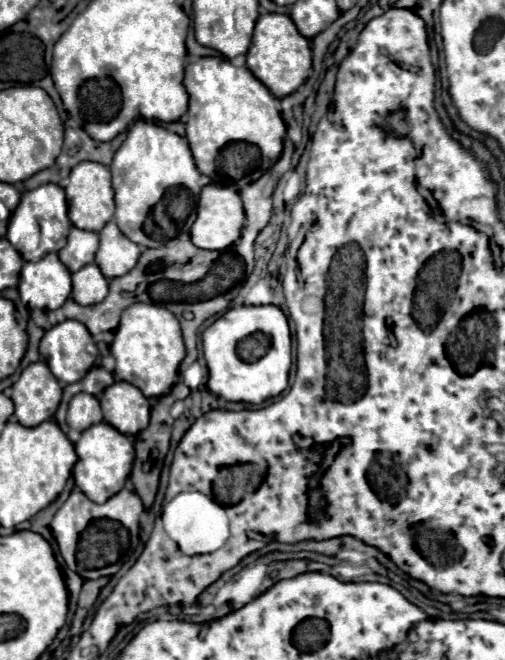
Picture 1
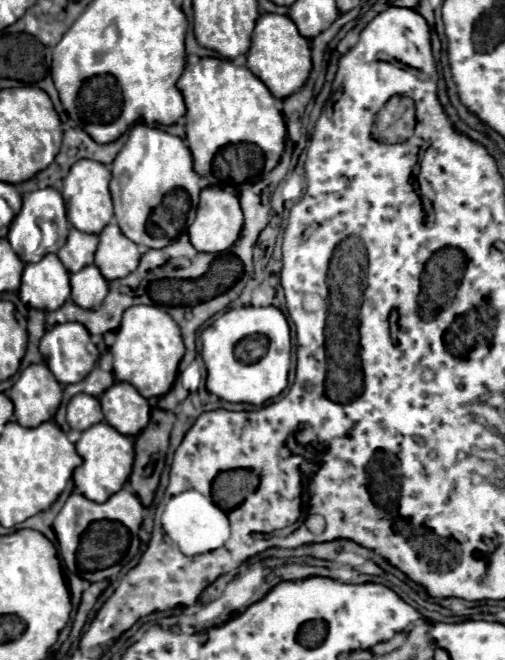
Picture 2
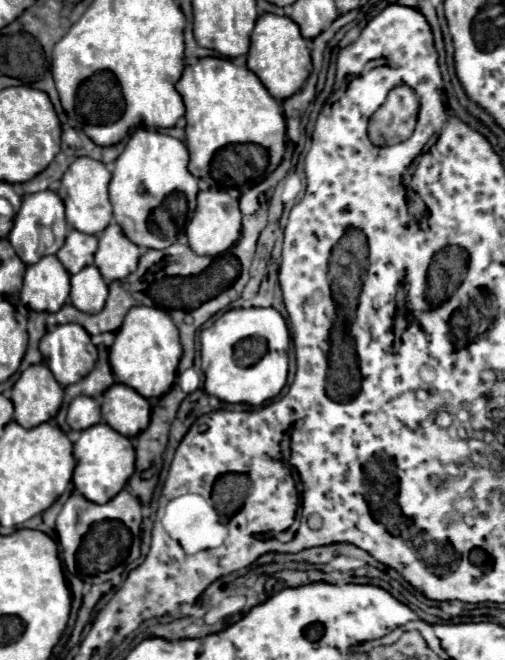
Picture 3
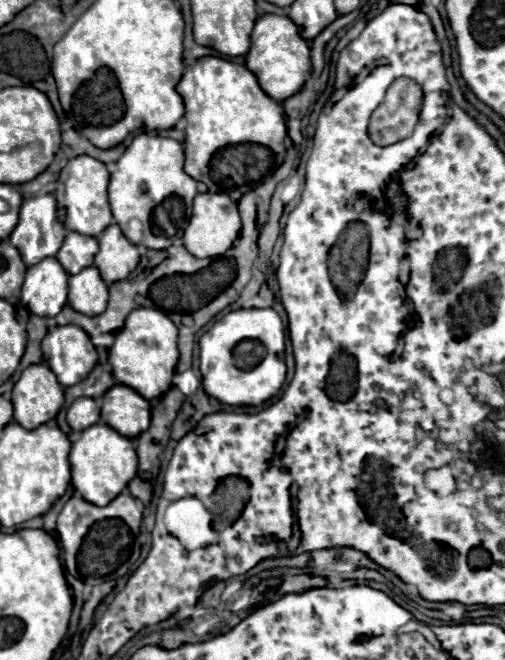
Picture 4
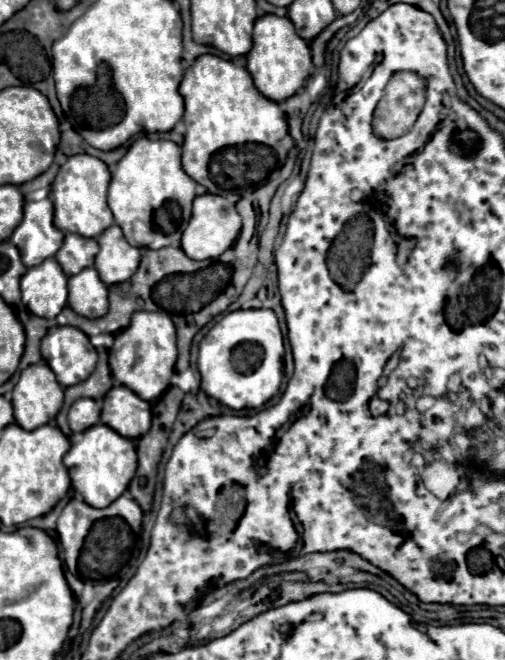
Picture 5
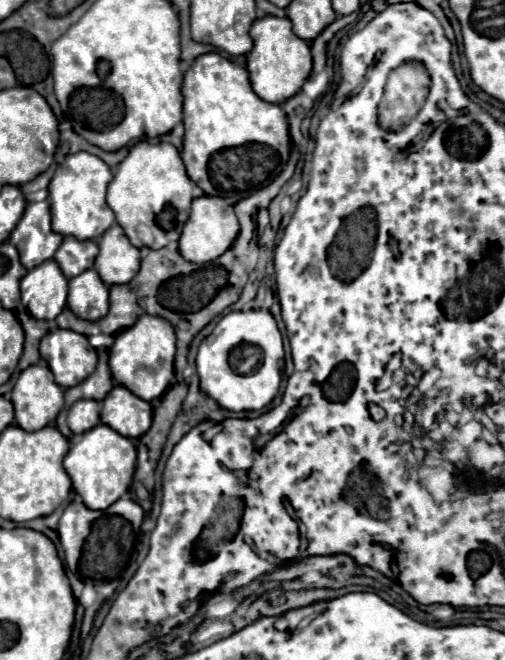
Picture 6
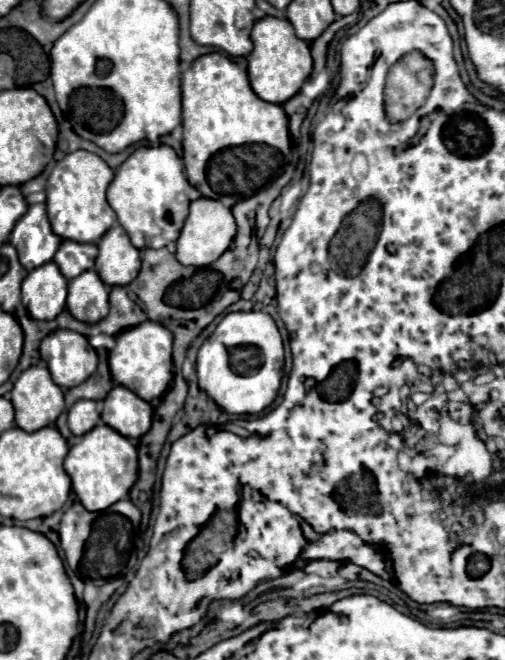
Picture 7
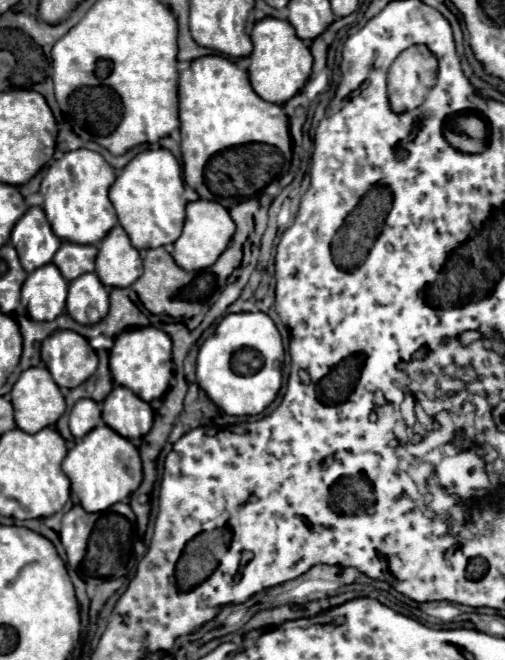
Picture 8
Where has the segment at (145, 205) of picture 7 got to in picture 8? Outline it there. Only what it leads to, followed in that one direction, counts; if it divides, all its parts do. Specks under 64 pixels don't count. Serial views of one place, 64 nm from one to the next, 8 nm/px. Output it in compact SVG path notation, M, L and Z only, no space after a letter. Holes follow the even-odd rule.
M164 148L140 152L118 172L118 178L110 188L110 202L114 204L118 222L128 232L132 246L138 248L142 262L149 249L164 248L172 256L174 242L184 226L185 191L182 168L172 152Z

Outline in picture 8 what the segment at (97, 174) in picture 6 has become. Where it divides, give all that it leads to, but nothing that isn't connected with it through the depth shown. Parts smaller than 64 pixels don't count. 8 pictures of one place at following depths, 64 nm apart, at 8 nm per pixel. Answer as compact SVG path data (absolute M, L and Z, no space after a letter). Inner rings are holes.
M80 148L56 160L40 184L40 196L44 198L42 208L54 234L74 244L98 244L118 224L114 206L108 200L108 190L114 180L114 168L98 152Z

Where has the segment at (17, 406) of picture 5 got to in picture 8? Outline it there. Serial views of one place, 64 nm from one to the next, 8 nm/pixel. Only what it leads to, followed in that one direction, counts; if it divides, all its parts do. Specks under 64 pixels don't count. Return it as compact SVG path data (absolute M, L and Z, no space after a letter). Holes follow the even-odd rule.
M36 366L36 368L28 368L20 374L18 382L14 384L12 392L12 406L14 406L14 420L16 426L28 434L36 434L38 430L46 428L46 426L54 426L58 422L58 418L64 414L66 404L64 404L64 396L60 394L60 388L56 386L56 382L52 380L50 372L46 366Z

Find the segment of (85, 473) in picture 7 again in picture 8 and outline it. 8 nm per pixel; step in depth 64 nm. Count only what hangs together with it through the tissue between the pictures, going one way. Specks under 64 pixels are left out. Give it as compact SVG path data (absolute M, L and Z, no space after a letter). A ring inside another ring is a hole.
M106 424L96 426L68 450L62 470L70 478L72 498L78 498L74 502L82 504L86 512L102 512L112 504L126 500L142 482L142 462L136 446L112 432Z

